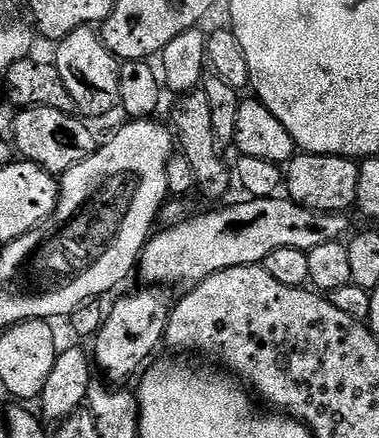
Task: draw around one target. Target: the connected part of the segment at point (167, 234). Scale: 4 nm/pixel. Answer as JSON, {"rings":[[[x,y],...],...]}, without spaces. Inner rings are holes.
{"rings":[[[268,196],[262,200],[245,198],[242,201],[242,204],[229,204],[206,216],[182,218],[176,224],[162,227],[162,232],[154,231],[139,261],[139,276],[141,272],[144,283],[149,286],[200,284],[211,274],[235,266],[261,264],[271,250],[283,250],[283,246],[309,253],[315,246],[341,240],[349,228],[348,215],[311,210],[288,198]]]}

